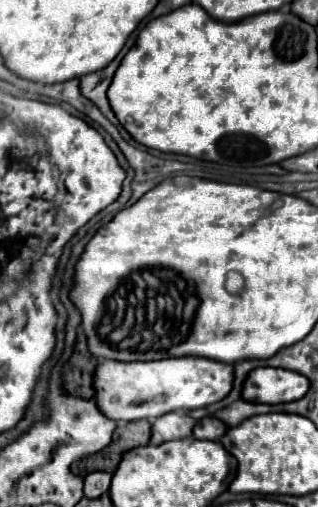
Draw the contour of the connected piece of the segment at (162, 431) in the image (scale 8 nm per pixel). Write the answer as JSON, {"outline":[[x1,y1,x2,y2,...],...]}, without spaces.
{"outline":[[167,413,163,417,159,417,153,423,153,435,151,441,155,445,165,443,165,441,173,441,173,439,185,439,191,437,191,429,195,427,195,419,189,417,187,413]]}

